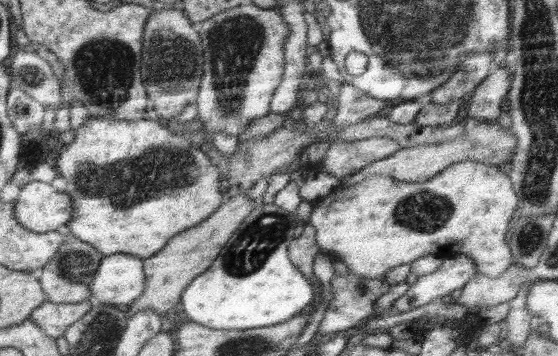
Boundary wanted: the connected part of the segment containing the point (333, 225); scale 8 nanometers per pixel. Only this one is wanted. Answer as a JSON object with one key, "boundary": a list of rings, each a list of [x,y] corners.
{"boundary":[[[464,161],[445,168],[445,171],[421,183],[401,183],[401,180],[389,175],[375,175],[351,187],[339,185],[313,206],[319,208],[319,214],[317,218],[309,218],[307,224],[316,230],[316,243],[322,251],[339,257],[351,274],[359,278],[385,280],[387,270],[393,266],[413,262],[427,254],[449,257],[449,254],[461,250],[473,259],[479,274],[493,279],[503,275],[514,262],[512,249],[505,242],[505,233],[519,208],[519,194],[512,187],[508,174],[495,165]]]}

